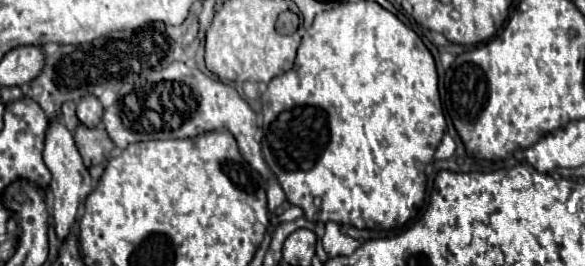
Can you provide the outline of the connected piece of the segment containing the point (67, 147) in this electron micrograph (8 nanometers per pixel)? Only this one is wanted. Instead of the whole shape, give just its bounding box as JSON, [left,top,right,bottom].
[44,120,92,242]

